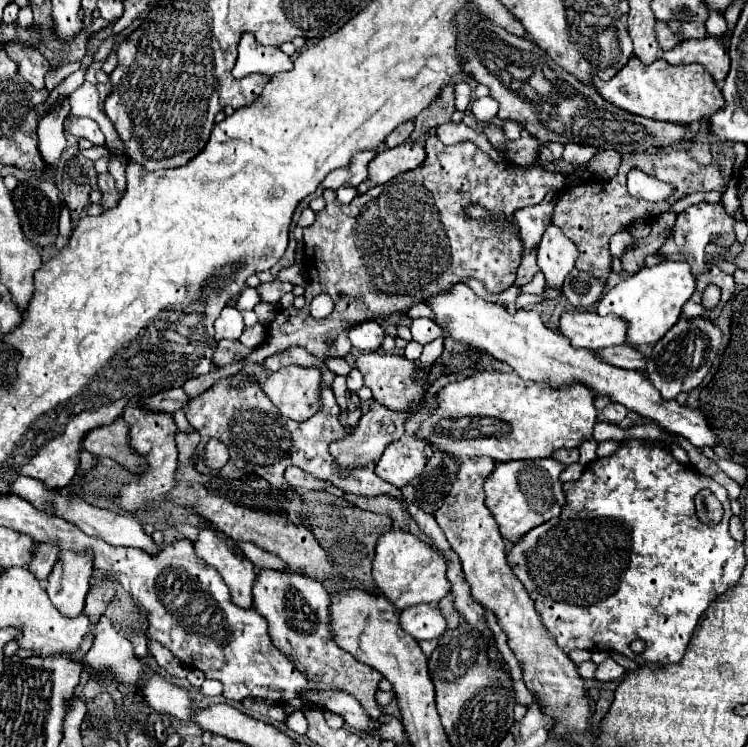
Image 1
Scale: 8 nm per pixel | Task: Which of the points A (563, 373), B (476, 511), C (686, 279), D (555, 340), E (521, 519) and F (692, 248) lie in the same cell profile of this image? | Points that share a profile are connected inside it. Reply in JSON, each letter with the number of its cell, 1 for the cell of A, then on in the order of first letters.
{"A":1,"B":2,"C":3,"D":1,"E":4,"F":5}

